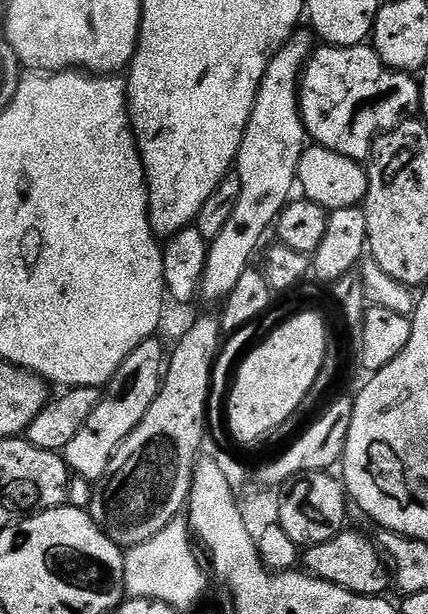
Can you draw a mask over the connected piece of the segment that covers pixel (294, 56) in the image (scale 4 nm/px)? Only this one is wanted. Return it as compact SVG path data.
M297 29L289 42L270 60L262 76L234 167L240 181L238 200L234 204L234 212L230 212L230 220L226 220L226 228L211 239L206 250L204 275L200 278L198 294L208 302L219 303L234 292L234 284L238 284L242 272L253 265L252 257L264 233L275 227L277 218L293 197L292 186L294 190L298 182L298 164L306 149L304 121L300 115L300 76L304 73L313 42L311 29Z

